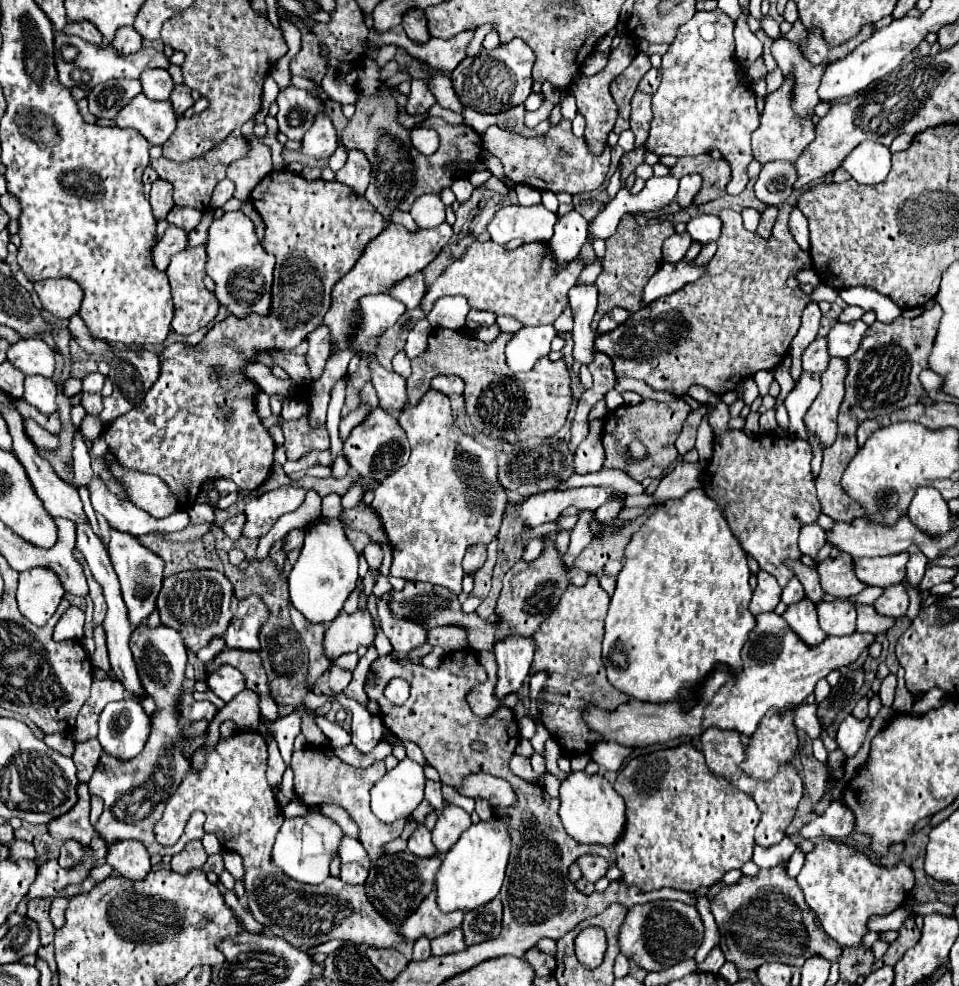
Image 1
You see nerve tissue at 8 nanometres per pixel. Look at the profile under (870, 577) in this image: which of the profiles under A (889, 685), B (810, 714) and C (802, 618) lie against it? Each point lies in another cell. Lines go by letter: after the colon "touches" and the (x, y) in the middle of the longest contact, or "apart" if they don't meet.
A: apart
B: apart
C: apart

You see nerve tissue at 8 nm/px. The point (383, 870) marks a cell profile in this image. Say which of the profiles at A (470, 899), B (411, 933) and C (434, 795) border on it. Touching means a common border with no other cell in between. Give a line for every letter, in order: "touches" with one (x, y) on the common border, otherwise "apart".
A: touches (436, 873)
B: touches (415, 908)
C: apart

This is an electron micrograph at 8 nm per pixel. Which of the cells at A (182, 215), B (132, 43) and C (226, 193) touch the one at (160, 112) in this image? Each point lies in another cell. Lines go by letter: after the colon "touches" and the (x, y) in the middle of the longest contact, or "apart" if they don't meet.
A: apart
B: apart
C: apart

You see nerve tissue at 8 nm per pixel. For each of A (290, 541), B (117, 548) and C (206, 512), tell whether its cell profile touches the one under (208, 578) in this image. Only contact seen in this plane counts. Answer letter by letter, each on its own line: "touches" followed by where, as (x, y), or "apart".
A: apart
B: touches (158, 593)
C: apart

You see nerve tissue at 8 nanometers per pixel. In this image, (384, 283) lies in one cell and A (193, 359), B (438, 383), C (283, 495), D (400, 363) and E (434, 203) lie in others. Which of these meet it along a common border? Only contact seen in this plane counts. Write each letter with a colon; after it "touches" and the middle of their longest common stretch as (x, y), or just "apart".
A: touches (350, 270)
B: apart
C: apart
D: apart
E: touches (431, 228)

